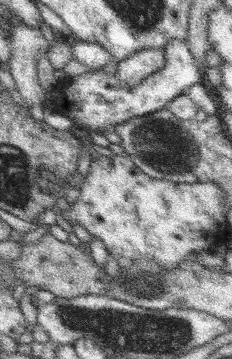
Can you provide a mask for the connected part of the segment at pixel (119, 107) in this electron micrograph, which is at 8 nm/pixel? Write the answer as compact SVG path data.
M171 40L166 46L162 46L162 50L162 68L138 81L134 86L130 85L130 88L119 83L113 75L100 71L86 71L78 76L58 80L51 89L52 99L49 106L58 114L96 133L112 131L114 126L126 122L129 118L146 116L165 108L173 98L184 94L189 86L201 82L203 75L184 40Z

